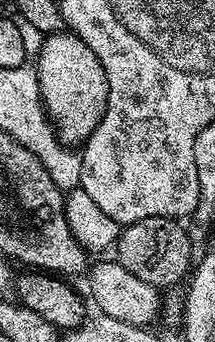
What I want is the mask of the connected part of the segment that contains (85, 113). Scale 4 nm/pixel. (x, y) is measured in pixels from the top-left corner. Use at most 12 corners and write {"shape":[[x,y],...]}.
{"shape":[[75,33],[37,54],[45,117],[80,147],[107,108],[99,56]]}

